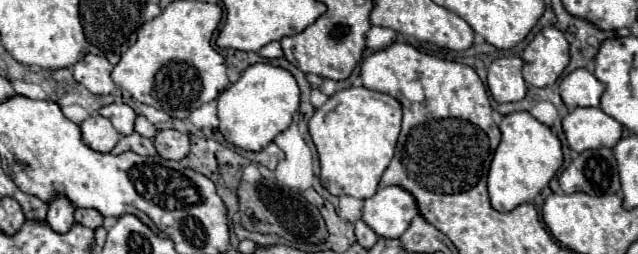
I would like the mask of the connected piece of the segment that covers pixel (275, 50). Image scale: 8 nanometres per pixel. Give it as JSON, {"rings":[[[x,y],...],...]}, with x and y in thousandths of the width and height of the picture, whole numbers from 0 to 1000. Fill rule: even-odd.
{"rings":[[[423,165],[423,173],[417,173],[404,213],[414,220],[414,228],[439,228],[439,220],[445,220],[439,165]]]}

